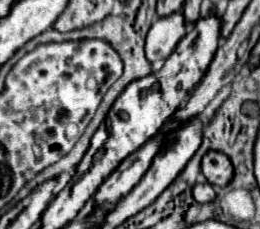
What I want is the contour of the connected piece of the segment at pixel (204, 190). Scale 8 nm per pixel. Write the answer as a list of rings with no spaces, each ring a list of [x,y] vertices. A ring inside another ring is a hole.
[[[210,183],[194,185],[194,187],[192,187],[192,195],[194,195],[194,199],[196,199],[198,203],[208,203],[208,201],[212,201],[212,199],[216,197],[216,193],[214,193],[214,189],[212,189]]]

